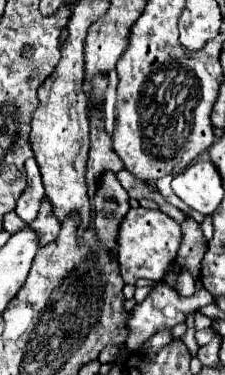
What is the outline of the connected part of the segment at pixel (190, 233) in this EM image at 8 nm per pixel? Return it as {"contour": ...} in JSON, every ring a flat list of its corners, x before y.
{"contour":[[186,219,182,225,182,243,178,249,176,263,178,267,186,267,192,275,200,275,200,261,204,255,204,241,202,241,202,229,194,219]]}

